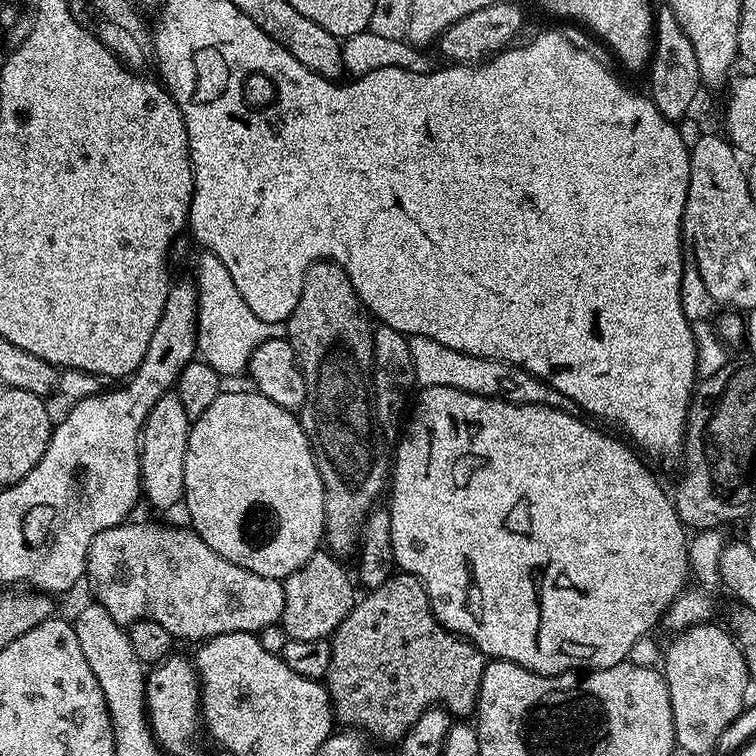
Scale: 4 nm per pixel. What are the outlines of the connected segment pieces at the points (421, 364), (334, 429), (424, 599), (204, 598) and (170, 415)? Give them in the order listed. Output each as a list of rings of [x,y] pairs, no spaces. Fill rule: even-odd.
[[[425,336],[411,337],[408,345],[410,358],[414,358],[416,384],[424,388],[450,386],[479,396],[499,396],[515,404],[545,404],[551,408],[561,407],[560,392],[551,388],[546,381],[530,374],[525,368],[521,368],[519,364],[462,354],[458,350],[450,350],[450,346],[442,346],[442,342],[434,342],[434,338]]]
[[[320,260],[306,270],[298,306],[294,306],[292,317],[286,322],[286,339],[296,352],[306,382],[306,398],[298,409],[298,419],[312,447],[324,487],[324,540],[327,551],[340,558],[357,551],[362,529],[390,484],[390,448],[384,445],[374,407],[374,328],[367,319],[366,309],[347,274],[332,261]]]
[[[397,571],[389,576],[386,582],[382,582],[382,586],[365,591],[357,599],[356,605],[350,610],[350,614],[346,614],[343,622],[336,627],[336,631],[330,637],[330,643],[332,645],[332,653],[330,654],[330,670],[326,677],[326,687],[332,699],[332,710],[335,719],[339,723],[341,720],[344,723],[341,725],[347,726],[349,729],[359,730],[361,733],[367,734],[373,741],[381,740],[381,742],[376,741],[381,745],[392,744],[395,740],[396,743],[403,741],[404,736],[410,730],[410,726],[414,726],[414,722],[418,722],[420,715],[433,706],[444,708],[456,718],[471,717],[476,711],[486,658],[472,645],[471,640],[466,640],[463,636],[457,636],[449,628],[441,626],[438,618],[432,612],[432,599],[426,594],[424,584],[417,576],[411,576],[408,572]]]
[[[125,522],[110,530],[102,530],[90,542],[88,551],[87,579],[96,583],[95,603],[100,604],[125,626],[139,620],[158,622],[177,641],[203,642],[210,636],[227,632],[250,632],[259,634],[266,628],[279,625],[282,610],[286,606],[284,585],[274,578],[262,578],[226,558],[222,558],[191,527],[167,528],[164,524],[132,524]]]
[[[175,390],[162,394],[146,418],[140,437],[140,486],[143,499],[156,508],[172,508],[184,499],[189,427],[186,409]]]

